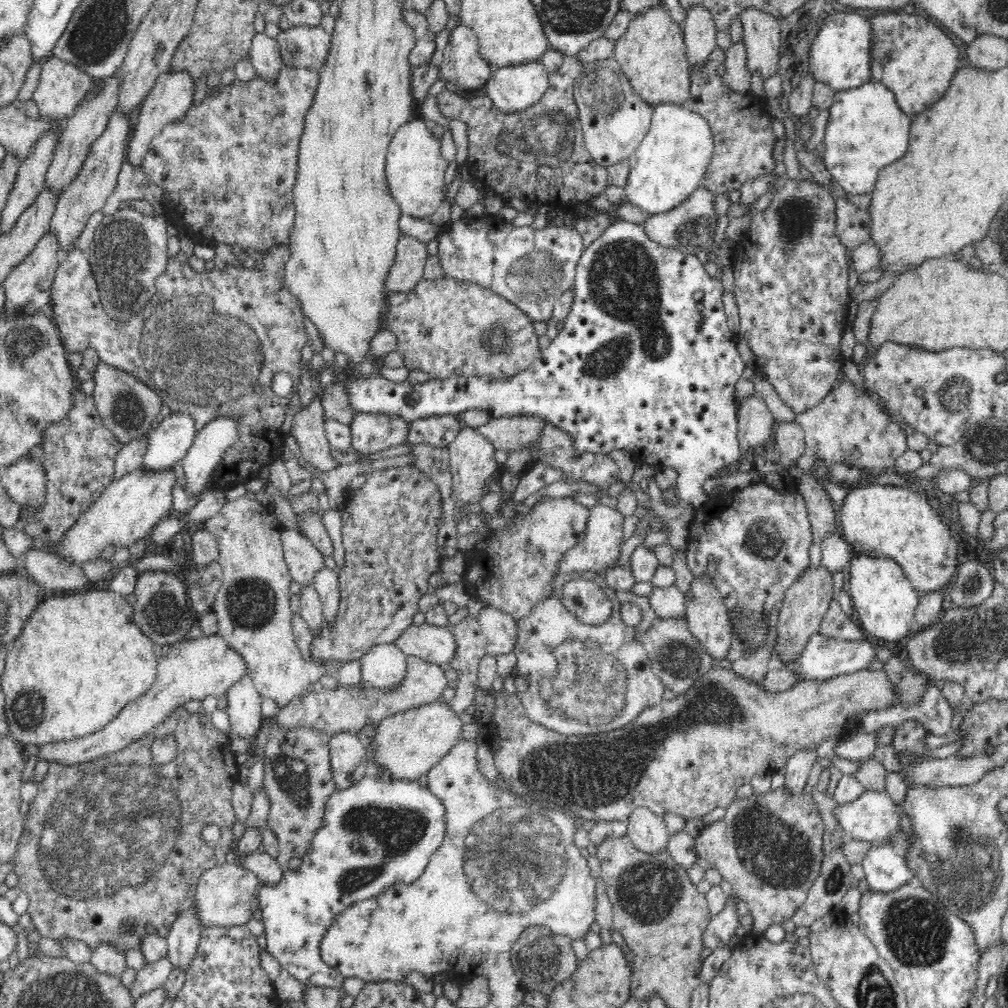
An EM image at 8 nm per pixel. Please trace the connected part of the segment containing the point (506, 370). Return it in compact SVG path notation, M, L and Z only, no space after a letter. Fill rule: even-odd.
M445 276L436 281L423 279L410 293L388 293L386 329L397 339L397 352L403 357L404 366L427 372L432 379L450 376L477 376L484 374L493 378L509 378L516 372L524 372L531 364L540 360L540 344L529 319L516 304L492 293L476 283L455 280Z

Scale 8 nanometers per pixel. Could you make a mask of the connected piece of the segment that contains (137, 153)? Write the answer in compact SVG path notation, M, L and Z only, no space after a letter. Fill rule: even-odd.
M170 70L162 72L156 80L156 84L152 86L152 90L148 92L146 100L138 110L134 118L131 135L127 140L127 152L125 159L134 166L140 167L151 140L162 132L164 126L176 121L188 112L188 108L192 105L192 96L194 94L194 82L192 77L186 72L171 72Z

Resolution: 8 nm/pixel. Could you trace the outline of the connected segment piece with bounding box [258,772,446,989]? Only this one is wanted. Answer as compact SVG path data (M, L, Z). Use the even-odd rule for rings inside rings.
M370 772L365 775L354 787L338 790L330 799L327 800L325 805L326 813L324 814L323 826L314 833L314 838L310 842L310 848L302 856L302 864L297 871L292 871L288 867L284 868L284 879L278 885L264 885L259 888L258 903L259 908L262 910L261 919L264 921L264 933L267 940L266 951L269 952L283 968L283 972L290 973L296 980L304 983L307 986L319 986L320 988L342 988L344 982L344 975L337 970L333 969L329 964L326 964L321 959L320 954L320 941L325 935L327 928L332 924L333 918L339 915L347 906L357 903L358 901L368 900L368 898L378 897L384 892L387 892L394 884L414 883L421 874L424 872L428 862L430 862L431 856L438 850L438 847L443 841L446 833L446 807L442 805L442 801L438 799L438 796L432 794L428 788L420 786L418 781L402 781L401 779L382 780Z

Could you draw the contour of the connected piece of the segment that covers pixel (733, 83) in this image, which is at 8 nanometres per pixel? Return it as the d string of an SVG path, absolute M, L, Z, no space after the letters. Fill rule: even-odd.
M743 40L742 43L731 44L725 55L723 65L726 67L726 74L722 76L723 83L738 94L750 92L752 77L750 71L748 71Z

